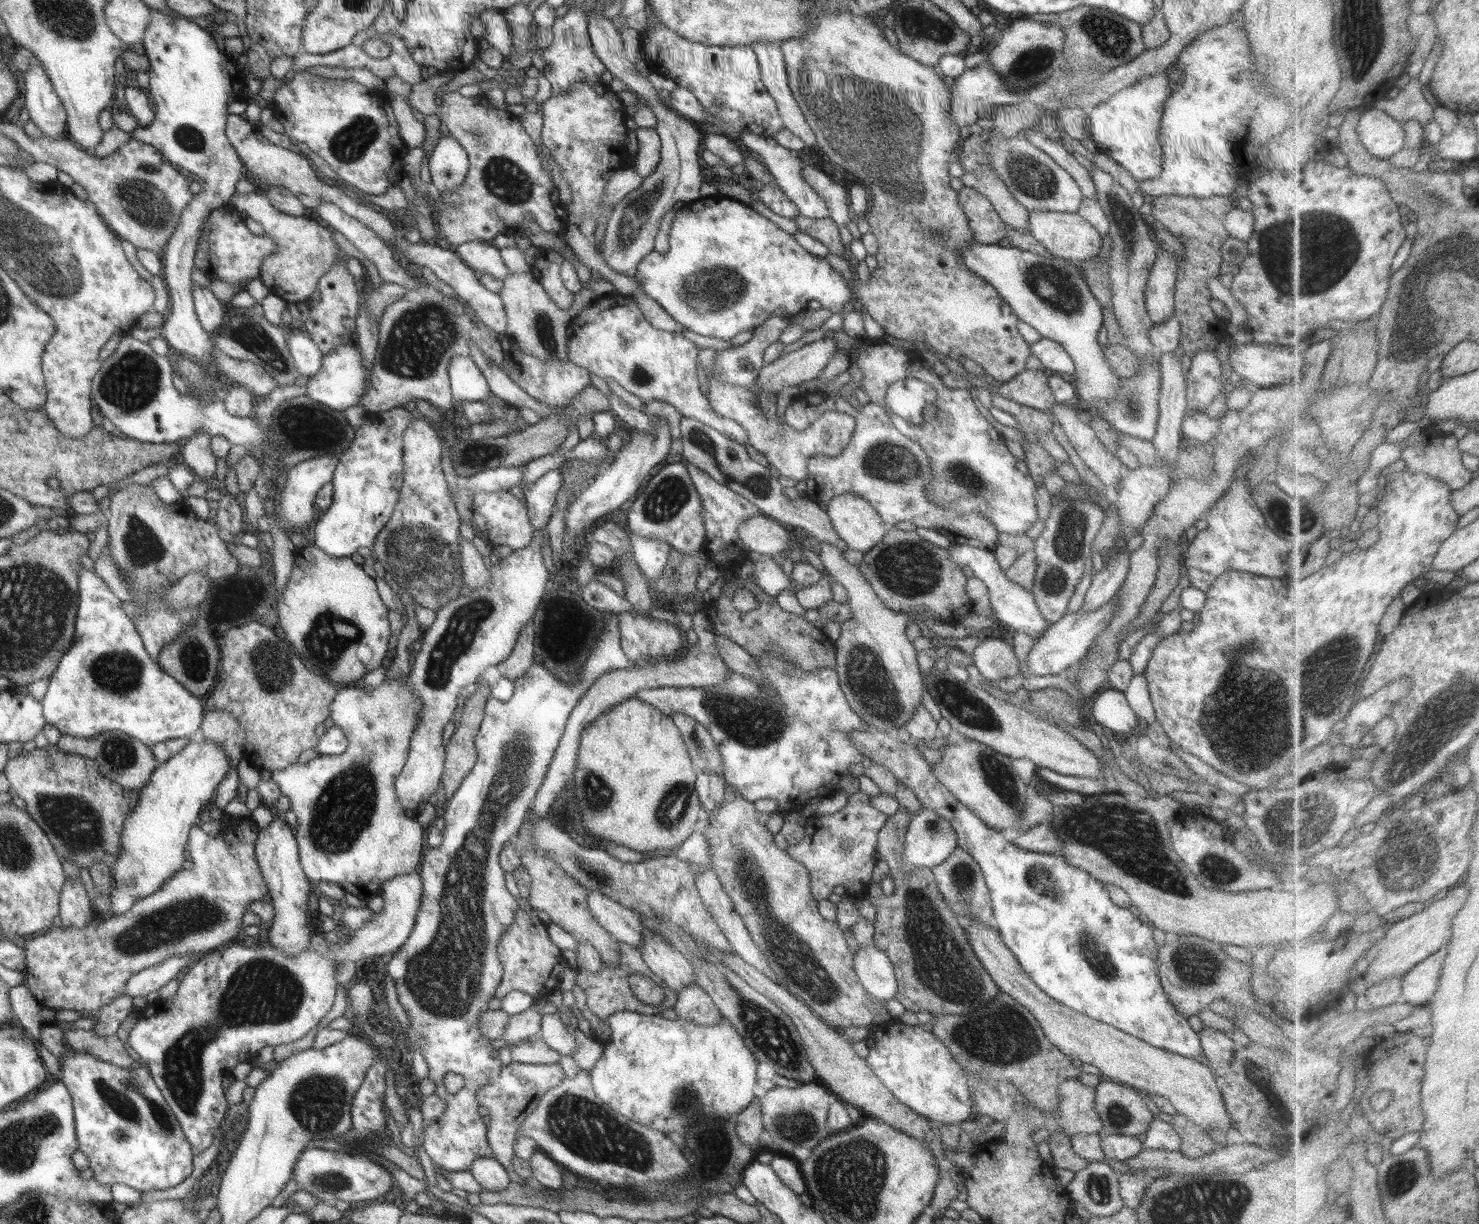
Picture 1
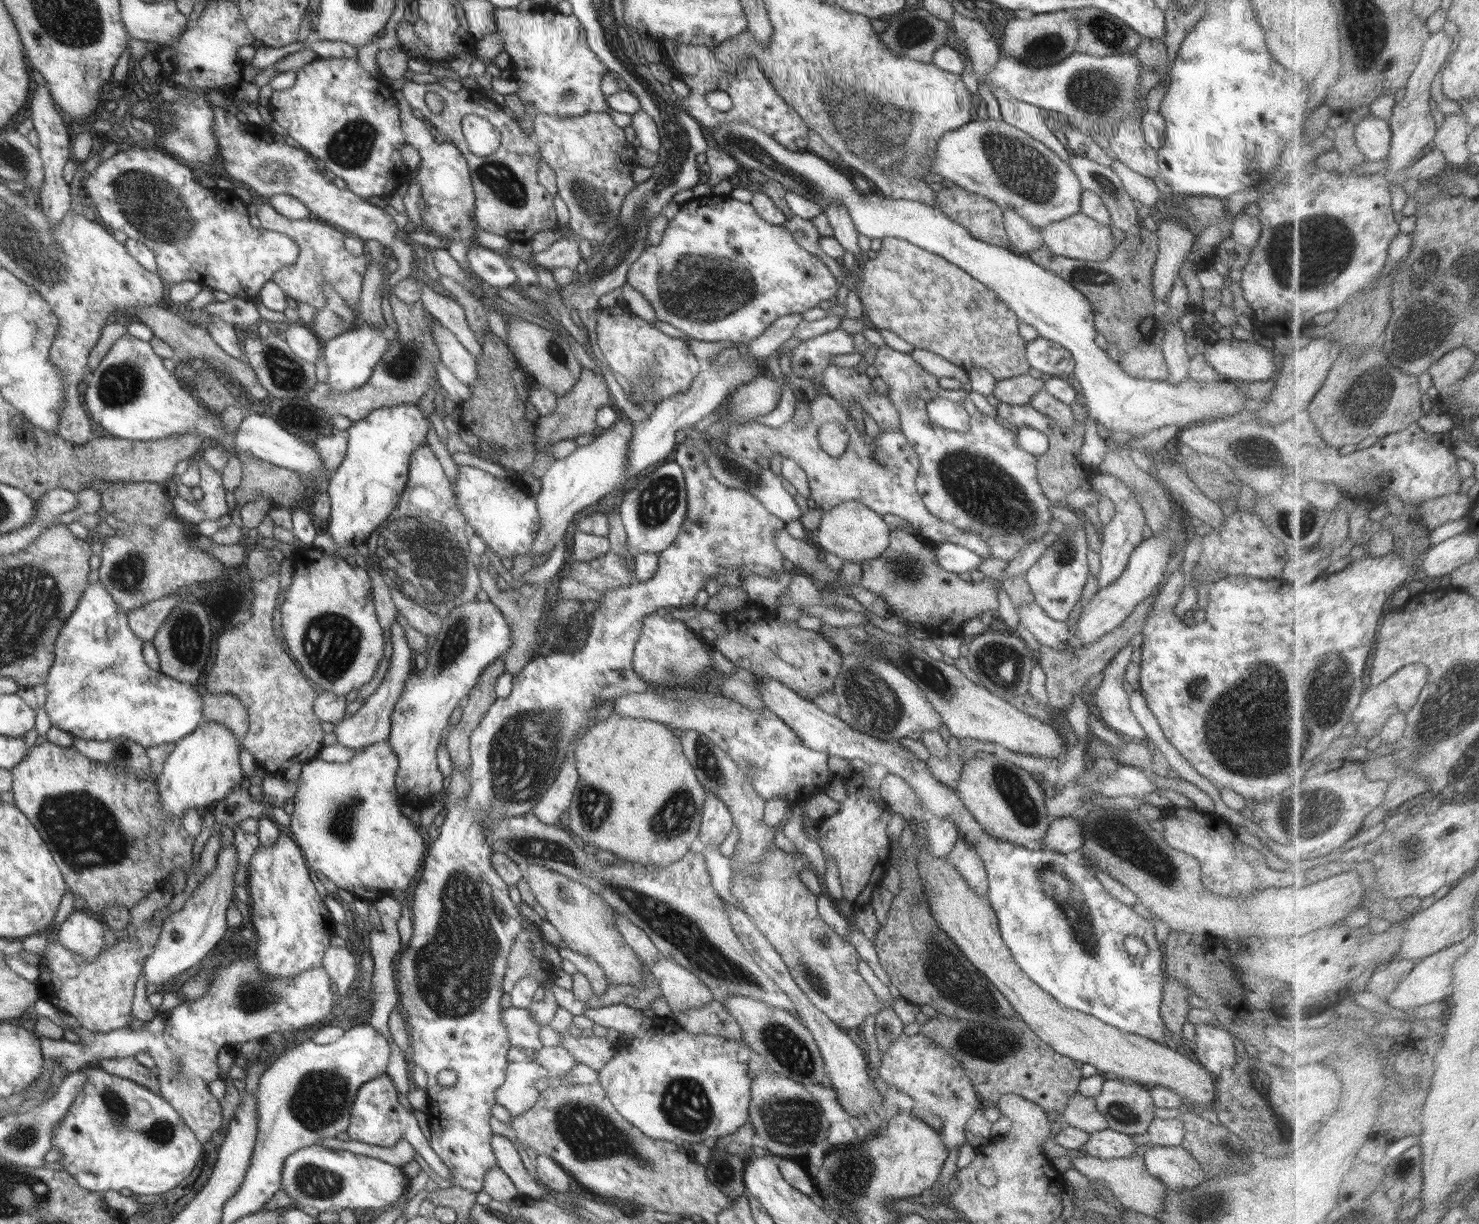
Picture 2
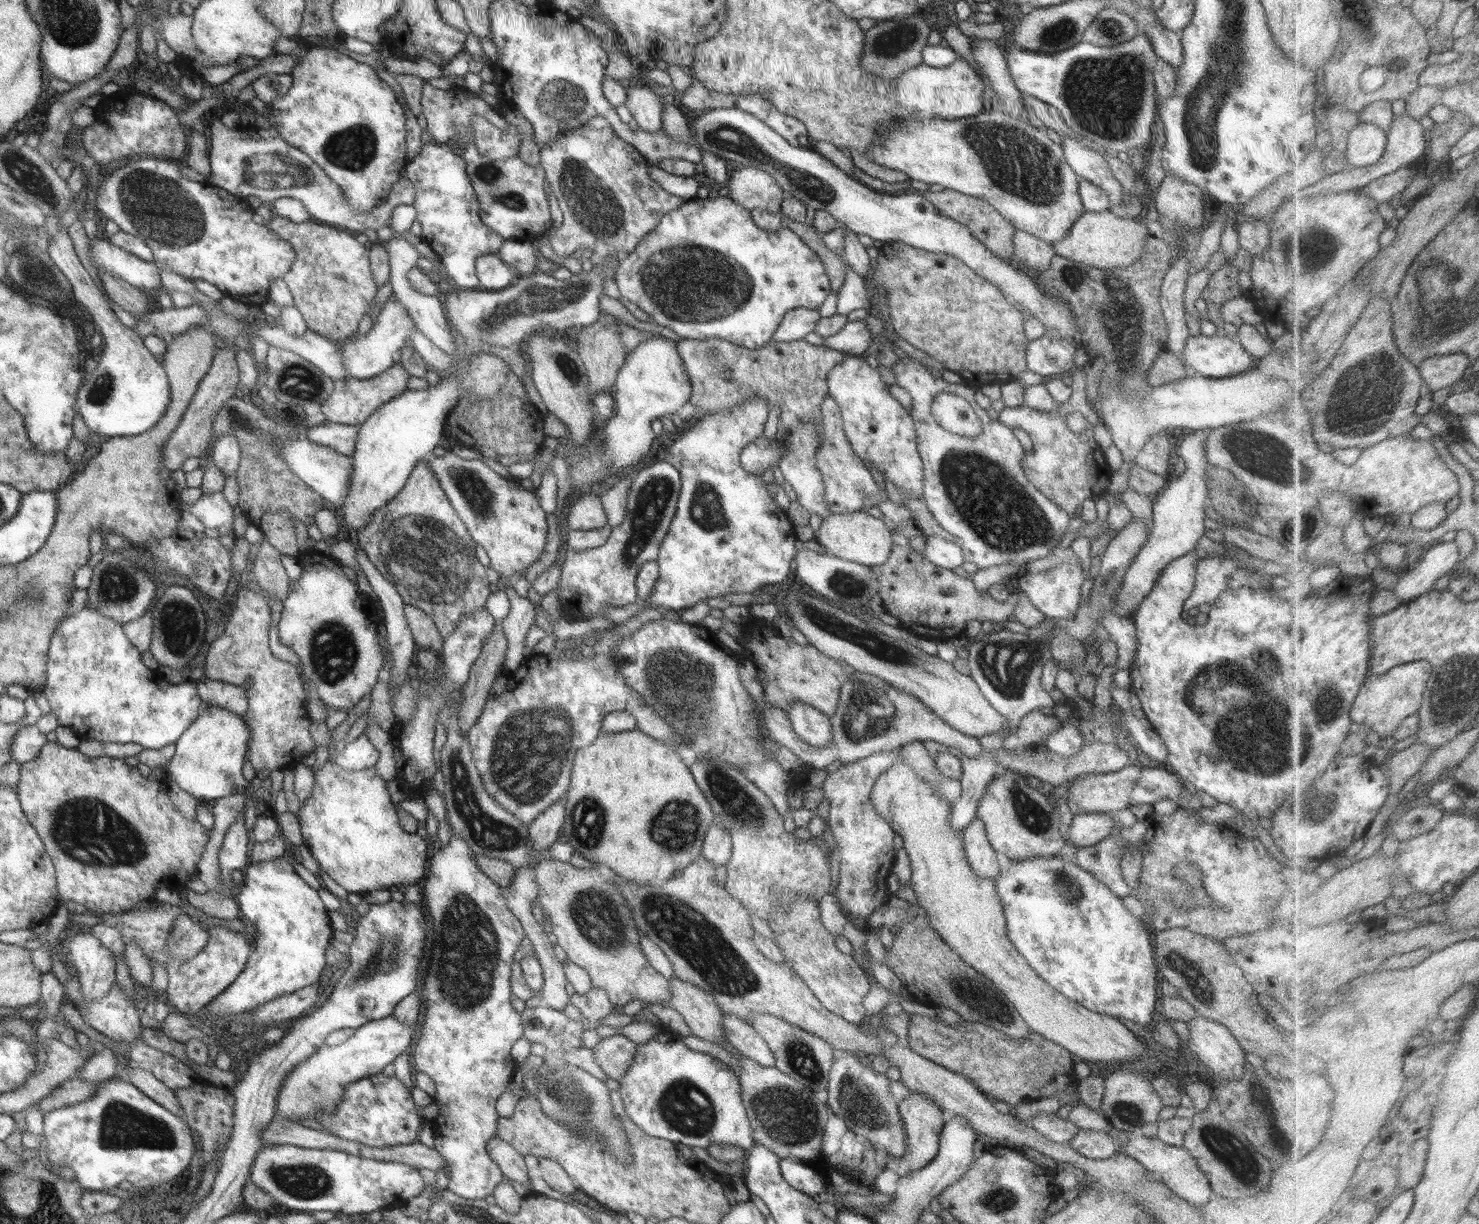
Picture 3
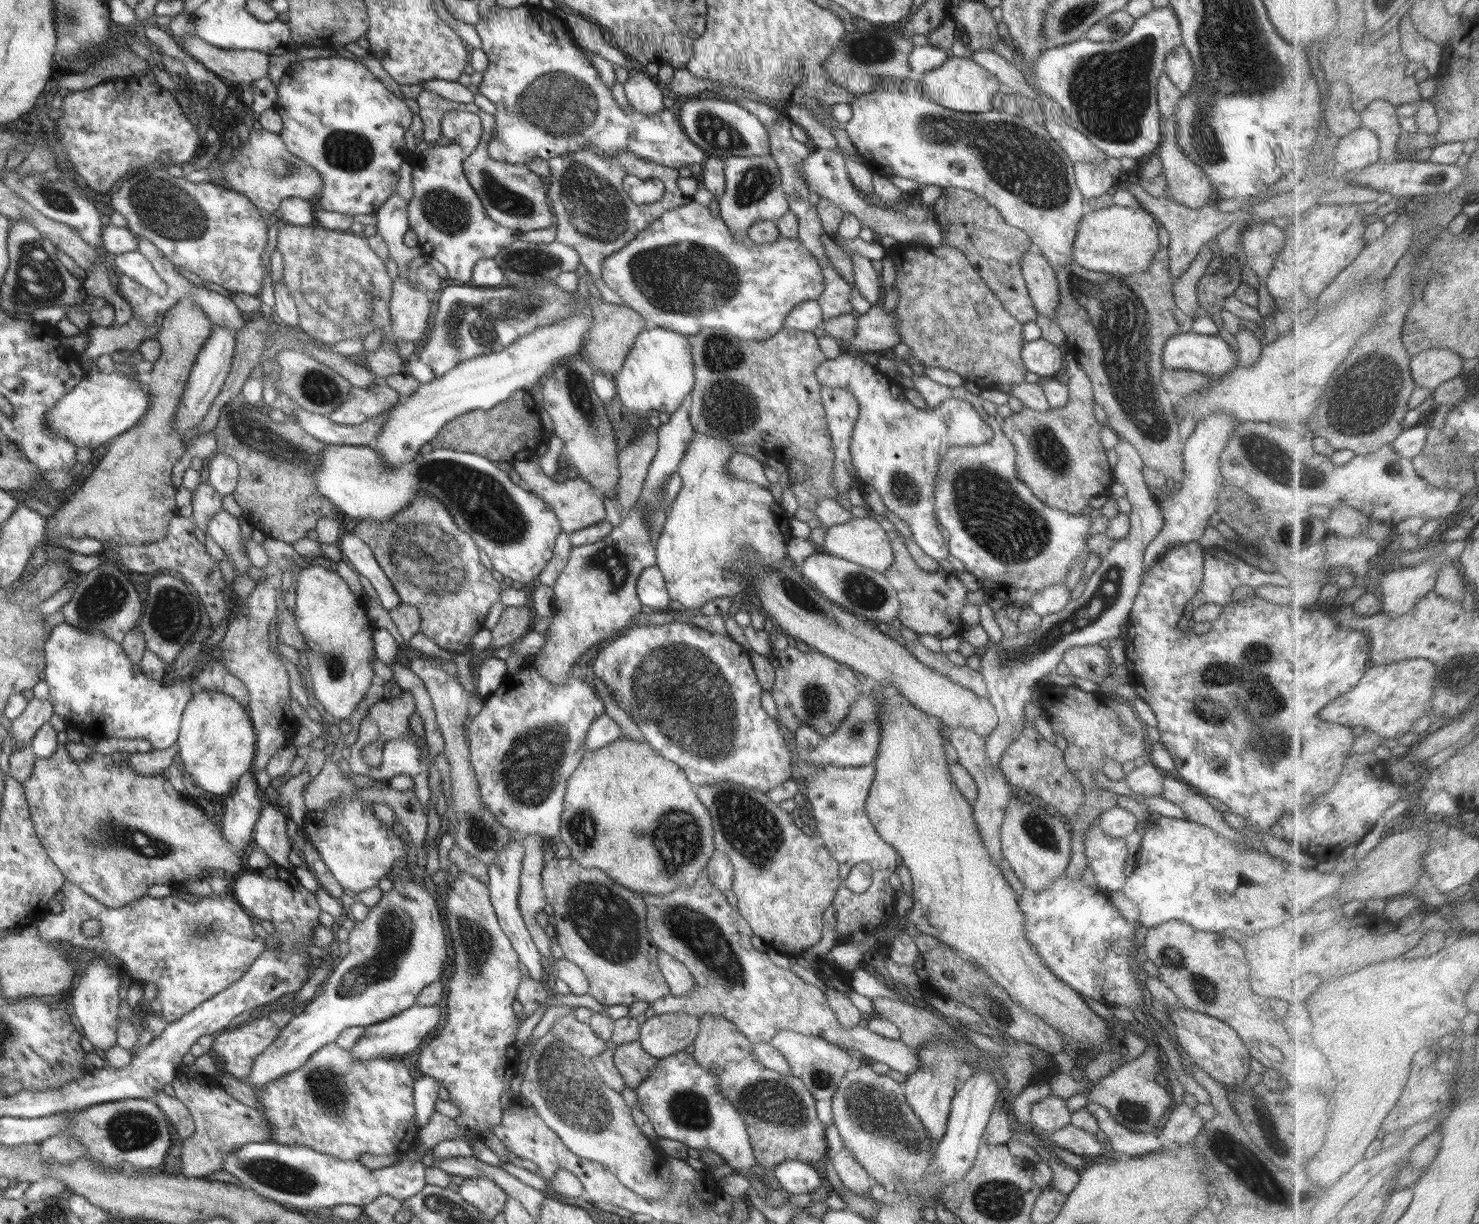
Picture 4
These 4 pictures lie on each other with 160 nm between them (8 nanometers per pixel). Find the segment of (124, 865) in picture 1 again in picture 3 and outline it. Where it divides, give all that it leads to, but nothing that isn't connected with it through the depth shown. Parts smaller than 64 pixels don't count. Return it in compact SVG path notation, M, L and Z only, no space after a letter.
M209 706L175 742L174 756L166 766L170 778L202 804L250 790L250 782L242 776L250 742L251 730L240 715L218 706Z

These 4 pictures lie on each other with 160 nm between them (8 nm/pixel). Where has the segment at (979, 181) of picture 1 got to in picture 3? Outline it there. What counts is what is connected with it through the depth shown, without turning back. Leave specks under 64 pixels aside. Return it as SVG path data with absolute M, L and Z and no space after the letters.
M1014 231L1015 264L1039 280L1039 274L1049 267L1056 254L1053 245L1024 231Z

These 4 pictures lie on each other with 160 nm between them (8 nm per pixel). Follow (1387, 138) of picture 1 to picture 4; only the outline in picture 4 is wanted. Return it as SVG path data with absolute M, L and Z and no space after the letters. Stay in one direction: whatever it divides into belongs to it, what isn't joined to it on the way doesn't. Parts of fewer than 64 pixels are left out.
M1366 126L1354 130L1350 136L1337 140L1334 161L1338 161L1347 171L1355 171L1382 162L1382 145L1380 135Z

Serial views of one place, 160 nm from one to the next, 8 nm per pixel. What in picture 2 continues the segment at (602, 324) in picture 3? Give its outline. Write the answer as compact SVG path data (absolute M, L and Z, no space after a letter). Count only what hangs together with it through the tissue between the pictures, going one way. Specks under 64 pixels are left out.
M584 368L572 390L565 396L558 397L555 411L548 416L540 415L534 423L534 436L536 436L534 450L540 452L545 447L552 446L561 440L575 440L585 434L594 434L595 429L598 428L596 423L598 409L613 404L606 381L593 370Z

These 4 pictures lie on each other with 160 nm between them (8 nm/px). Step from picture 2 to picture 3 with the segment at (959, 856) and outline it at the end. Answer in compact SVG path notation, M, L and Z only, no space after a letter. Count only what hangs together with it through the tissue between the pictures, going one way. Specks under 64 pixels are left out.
M977 816L962 831L964 852L970 866L977 875L994 880L1002 869L1001 859L989 843L984 821Z

